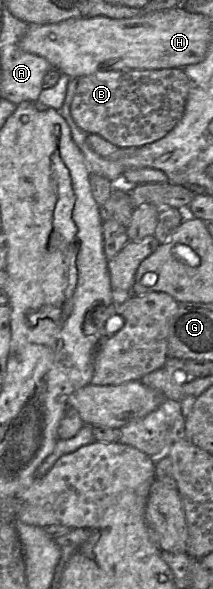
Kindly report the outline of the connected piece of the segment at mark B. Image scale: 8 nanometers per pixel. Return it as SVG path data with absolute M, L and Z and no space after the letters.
M182 68L104 70L78 80L70 113L88 135L99 135L119 148L140 147L164 137L181 119L189 91Z

